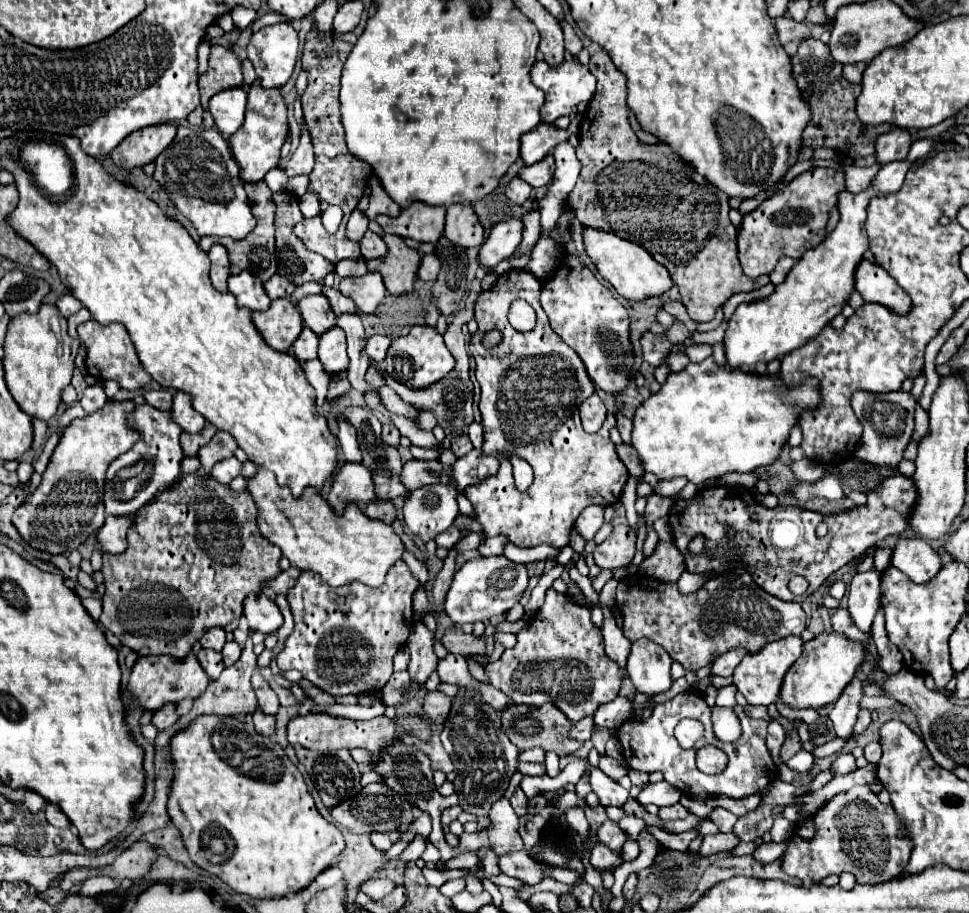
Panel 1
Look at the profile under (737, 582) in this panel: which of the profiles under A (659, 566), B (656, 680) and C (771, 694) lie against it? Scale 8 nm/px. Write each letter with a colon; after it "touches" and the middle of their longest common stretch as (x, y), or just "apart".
A: touches (657, 579)
B: touches (657, 644)
C: touches (777, 640)

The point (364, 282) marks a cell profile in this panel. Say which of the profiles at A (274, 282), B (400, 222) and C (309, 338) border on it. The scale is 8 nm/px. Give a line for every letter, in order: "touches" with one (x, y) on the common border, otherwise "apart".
A: apart
B: apart
C: apart

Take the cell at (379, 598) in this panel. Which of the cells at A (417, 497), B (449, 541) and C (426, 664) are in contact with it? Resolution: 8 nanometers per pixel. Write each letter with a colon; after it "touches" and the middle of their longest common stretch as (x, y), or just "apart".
A: apart
B: apart
C: touches (410, 632)

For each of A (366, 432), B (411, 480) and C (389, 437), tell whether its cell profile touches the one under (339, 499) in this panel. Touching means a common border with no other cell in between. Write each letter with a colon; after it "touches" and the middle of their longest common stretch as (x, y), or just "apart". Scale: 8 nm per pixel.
A: touches (372, 478)
B: apart
C: apart

